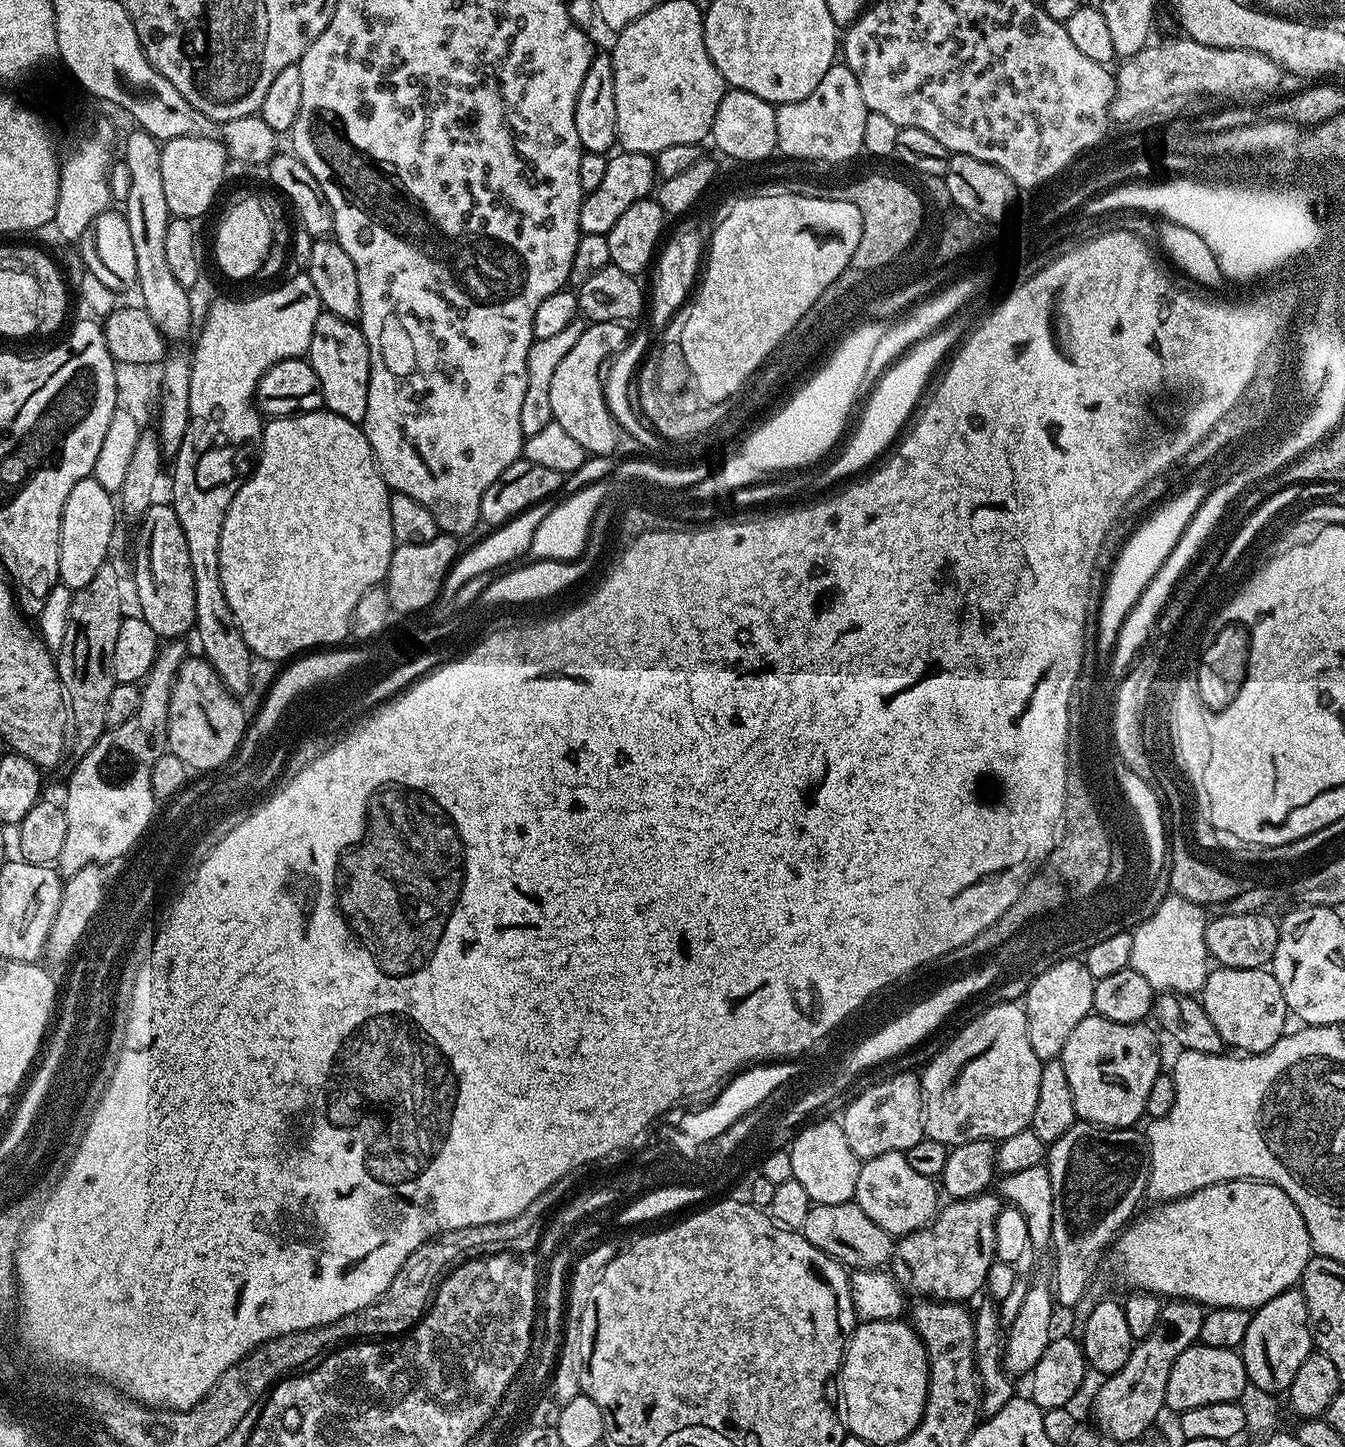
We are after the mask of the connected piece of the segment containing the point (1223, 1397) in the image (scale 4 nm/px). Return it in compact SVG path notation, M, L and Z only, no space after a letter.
M1195 1343L1178 1354L1174 1370L1170 1370L1170 1382L1166 1382L1165 1405L1176 1414L1194 1406L1206 1406L1206 1402L1230 1402L1240 1400L1248 1386L1244 1359L1235 1348L1219 1348Z

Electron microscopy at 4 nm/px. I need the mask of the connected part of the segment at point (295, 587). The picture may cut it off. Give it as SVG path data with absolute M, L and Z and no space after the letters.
M327 410L298 412L294 416L269 419L263 425L263 436L264 441L260 444L260 461L257 462L252 477L244 485L241 483L237 487L224 515L218 566L222 574L222 590L226 594L226 602L230 602L234 622L238 630L242 630L242 638L246 638L246 646L252 651L253 657L260 659L261 656L264 660L288 662L309 650L339 645L341 643L339 640L349 635L352 611L354 606L358 606L358 598L362 598L366 590L377 587L387 577L392 549L396 547L397 542L390 530L390 489L376 465L372 447L361 425L346 422L346 418L338 418L338 414Z

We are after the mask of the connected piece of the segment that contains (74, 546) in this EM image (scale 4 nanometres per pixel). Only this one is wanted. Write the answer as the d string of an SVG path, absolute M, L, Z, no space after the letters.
M93 475L82 478L70 490L66 506L62 506L62 526L58 542L59 583L71 590L87 586L94 574L103 564L109 563L108 551L112 548L112 535L116 532L118 521L118 504L113 493L103 488Z

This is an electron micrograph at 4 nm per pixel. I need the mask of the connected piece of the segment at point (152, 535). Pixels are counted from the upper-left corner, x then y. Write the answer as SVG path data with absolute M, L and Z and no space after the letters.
M153 502L139 521L140 533L136 536L136 604L138 614L154 630L161 641L178 640L193 631L194 614L194 570L190 570L190 550L186 550L186 534L178 522L178 514L171 503Z

